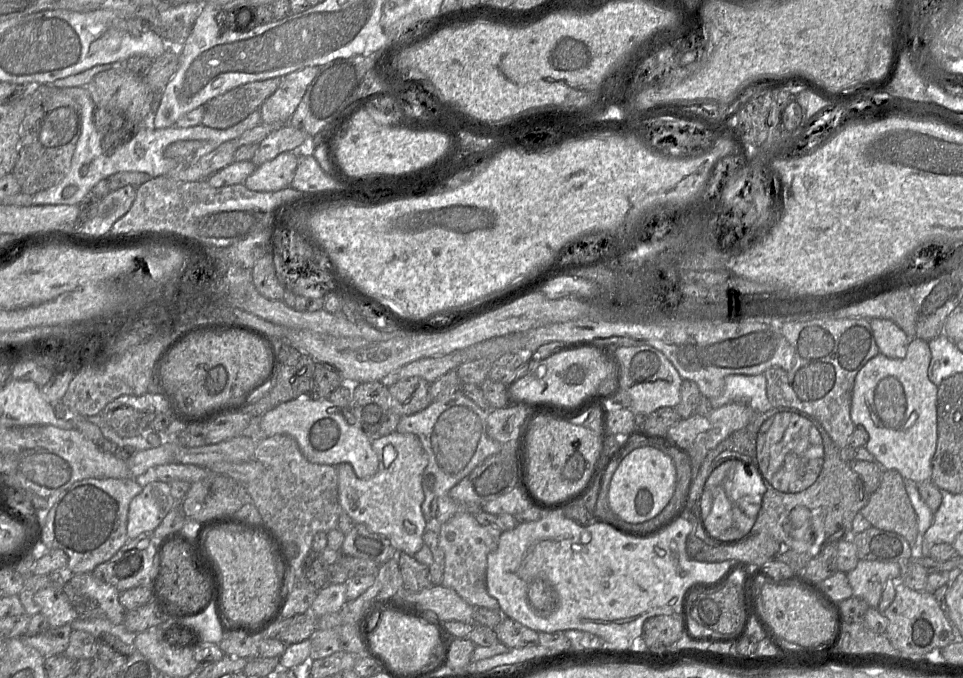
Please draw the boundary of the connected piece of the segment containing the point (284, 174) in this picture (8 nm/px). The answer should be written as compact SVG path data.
M287 151L258 166L244 185L258 192L278 191L290 187L298 166L299 151Z

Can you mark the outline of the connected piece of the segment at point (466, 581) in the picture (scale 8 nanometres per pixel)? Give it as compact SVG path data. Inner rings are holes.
M461 509L448 521L437 527L439 547L444 552L444 573L441 585L453 589L473 607L486 607L500 611L498 601L492 597L486 586L487 556L494 551L503 531L494 525L479 524L473 513Z

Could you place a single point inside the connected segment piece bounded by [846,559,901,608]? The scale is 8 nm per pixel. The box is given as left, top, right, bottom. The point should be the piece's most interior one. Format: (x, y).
(867, 580)

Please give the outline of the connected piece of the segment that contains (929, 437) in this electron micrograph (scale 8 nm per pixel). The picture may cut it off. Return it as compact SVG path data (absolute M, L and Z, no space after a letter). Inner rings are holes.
M910 338L904 358L889 358L881 353L871 358L857 373L851 402L851 419L863 426L869 434L865 445L875 461L884 470L899 472L906 481L916 484L931 481L932 459L937 445L937 393L938 386L928 376L931 351L927 341Z

